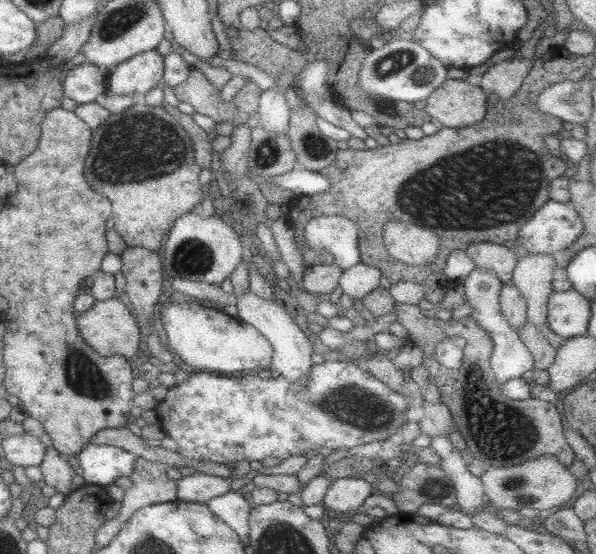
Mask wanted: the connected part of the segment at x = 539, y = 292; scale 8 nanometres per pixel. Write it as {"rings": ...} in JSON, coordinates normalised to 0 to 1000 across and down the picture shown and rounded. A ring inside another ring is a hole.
{"rings":[[[888,457],[884,464],[872,466],[856,507],[883,542],[886,579],[903,590],[930,630],[951,614],[919,590],[918,551],[928,527],[926,507],[938,495],[935,482],[930,464],[913,471],[908,462]]]}

